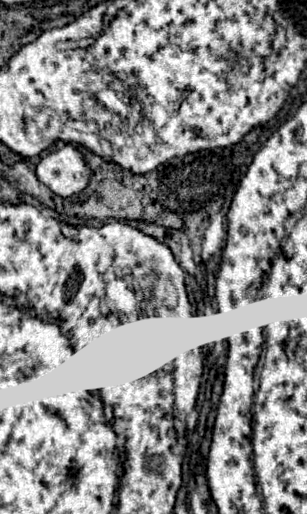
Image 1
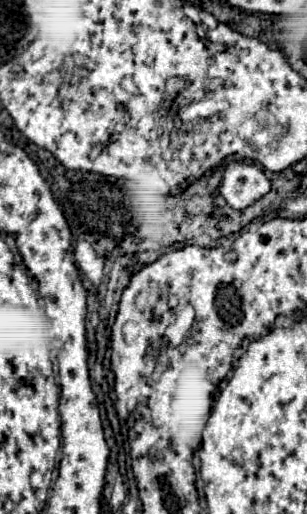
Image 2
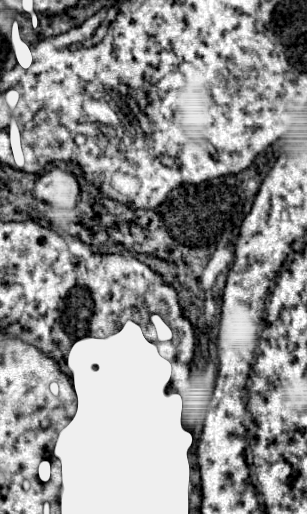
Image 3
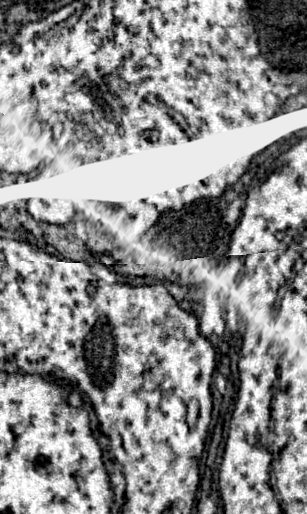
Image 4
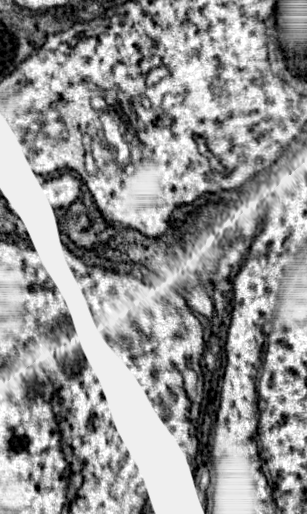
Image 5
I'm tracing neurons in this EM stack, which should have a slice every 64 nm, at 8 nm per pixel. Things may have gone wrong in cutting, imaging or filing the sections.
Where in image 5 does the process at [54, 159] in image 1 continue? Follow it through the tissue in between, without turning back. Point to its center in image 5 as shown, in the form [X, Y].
[57, 193]

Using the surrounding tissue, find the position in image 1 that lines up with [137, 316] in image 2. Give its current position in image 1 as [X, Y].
[161, 294]

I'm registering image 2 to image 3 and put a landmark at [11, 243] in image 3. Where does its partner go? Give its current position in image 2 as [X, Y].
[295, 243]

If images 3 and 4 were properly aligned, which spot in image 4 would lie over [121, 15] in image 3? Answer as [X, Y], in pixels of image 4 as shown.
[99, 0]

